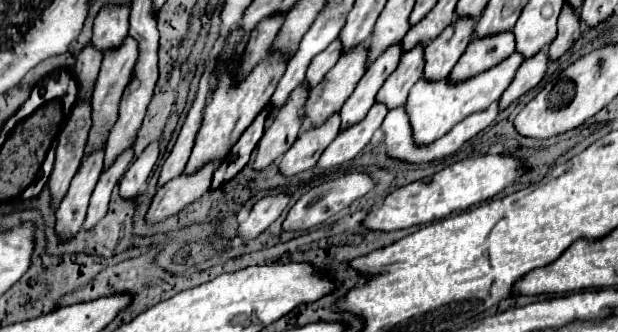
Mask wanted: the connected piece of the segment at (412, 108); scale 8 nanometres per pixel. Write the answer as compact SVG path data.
M512 53L508 59L504 59L504 63L498 63L496 67L482 71L480 75L474 75L472 79L460 81L460 83L452 83L448 79L440 79L438 83L430 83L428 79L420 79L412 91L410 97L406 101L406 111L410 117L410 125L414 131L414 139L418 145L426 145L436 141L438 137L446 135L456 123L460 123L464 117L486 109L492 101L500 99L504 89L512 83L516 69L520 67L520 63L524 61L524 57L520 53Z

